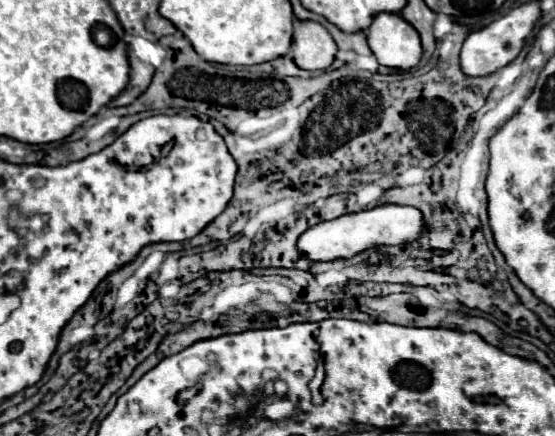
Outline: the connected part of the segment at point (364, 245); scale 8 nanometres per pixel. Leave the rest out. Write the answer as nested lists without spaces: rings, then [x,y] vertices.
[[[383,204],[373,210],[345,214],[337,220],[321,222],[305,230],[297,240],[297,250],[303,258],[311,262],[333,262],[339,258],[353,258],[375,246],[403,246],[403,244],[415,242],[425,232],[427,232],[427,226],[425,226],[421,210],[413,206]]]

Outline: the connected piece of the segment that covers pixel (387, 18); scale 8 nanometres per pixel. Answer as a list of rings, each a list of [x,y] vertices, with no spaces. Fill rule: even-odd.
[[[377,14],[365,34],[379,64],[397,70],[409,70],[419,64],[423,54],[419,34],[399,14]]]

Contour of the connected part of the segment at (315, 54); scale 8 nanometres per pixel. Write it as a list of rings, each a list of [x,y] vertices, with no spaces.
[[[313,20],[300,22],[293,33],[293,60],[303,70],[325,70],[335,60],[335,42],[325,26]]]

